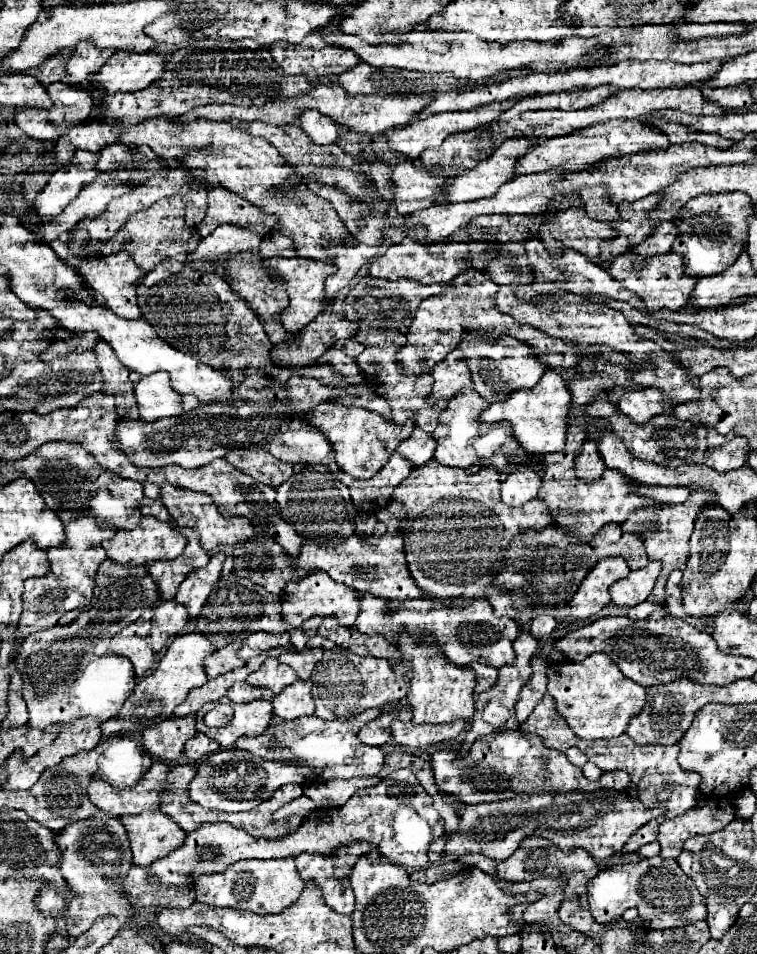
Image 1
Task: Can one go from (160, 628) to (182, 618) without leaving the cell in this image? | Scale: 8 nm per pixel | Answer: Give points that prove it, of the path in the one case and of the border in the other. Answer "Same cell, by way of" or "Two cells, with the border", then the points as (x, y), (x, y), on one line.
Same cell, by way of (171, 624)

